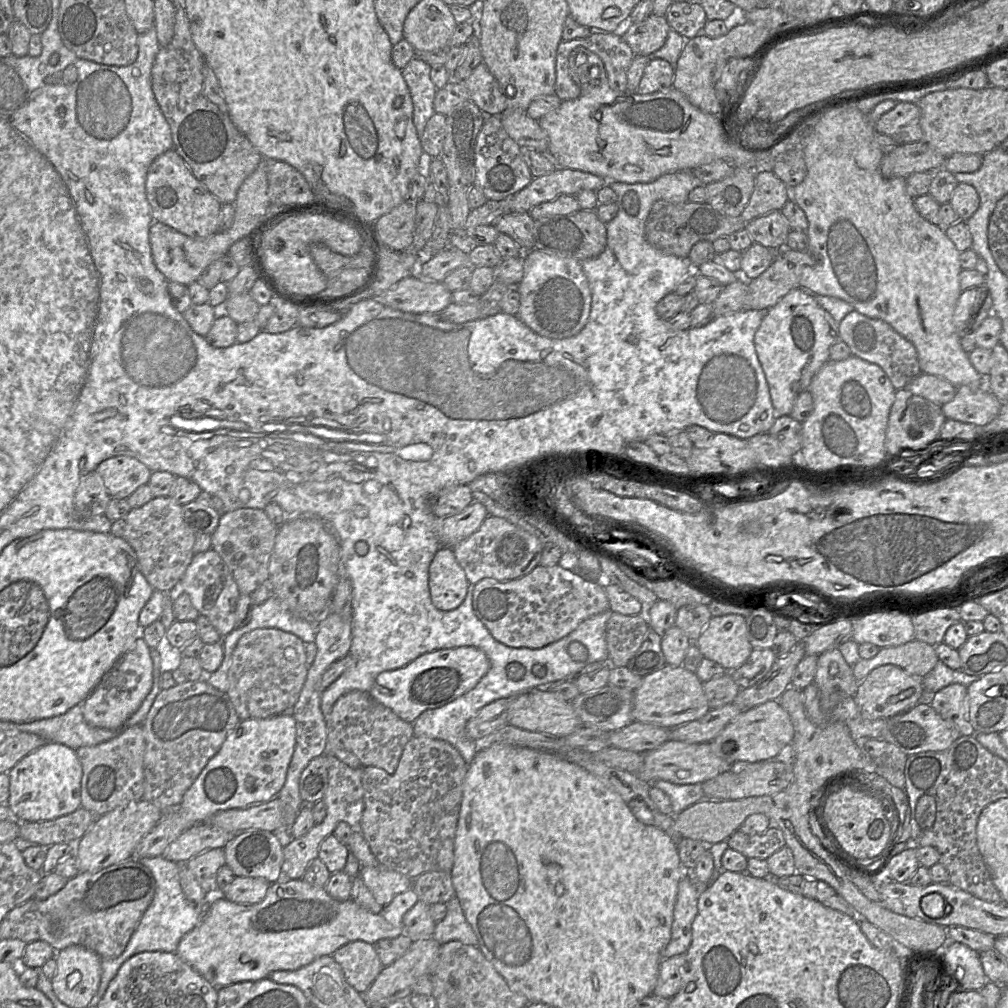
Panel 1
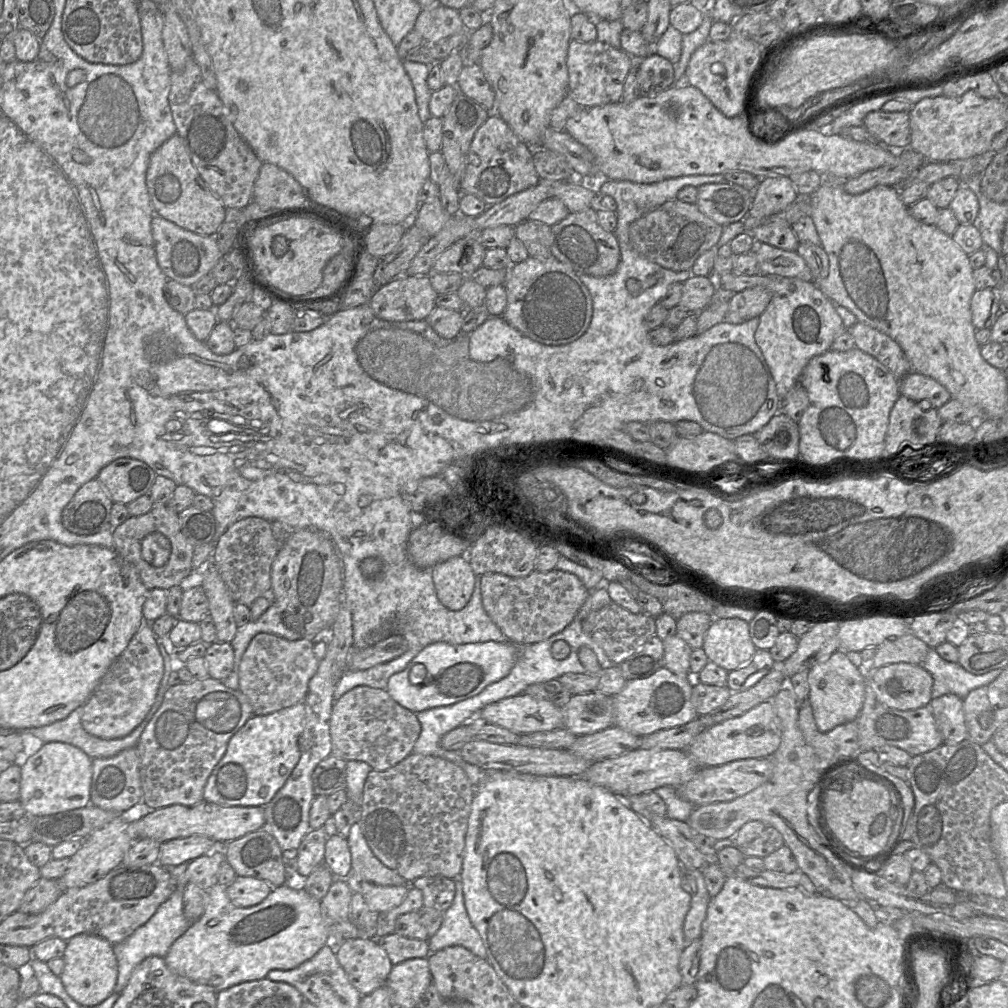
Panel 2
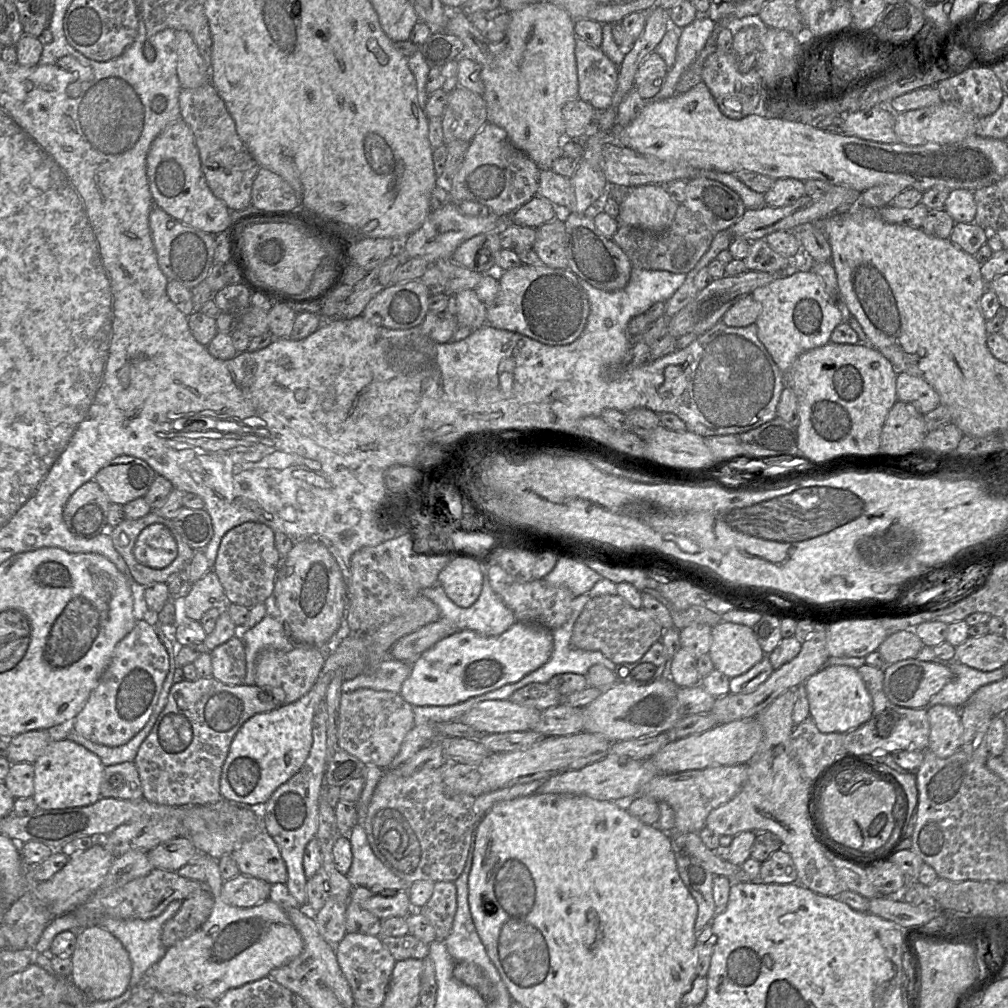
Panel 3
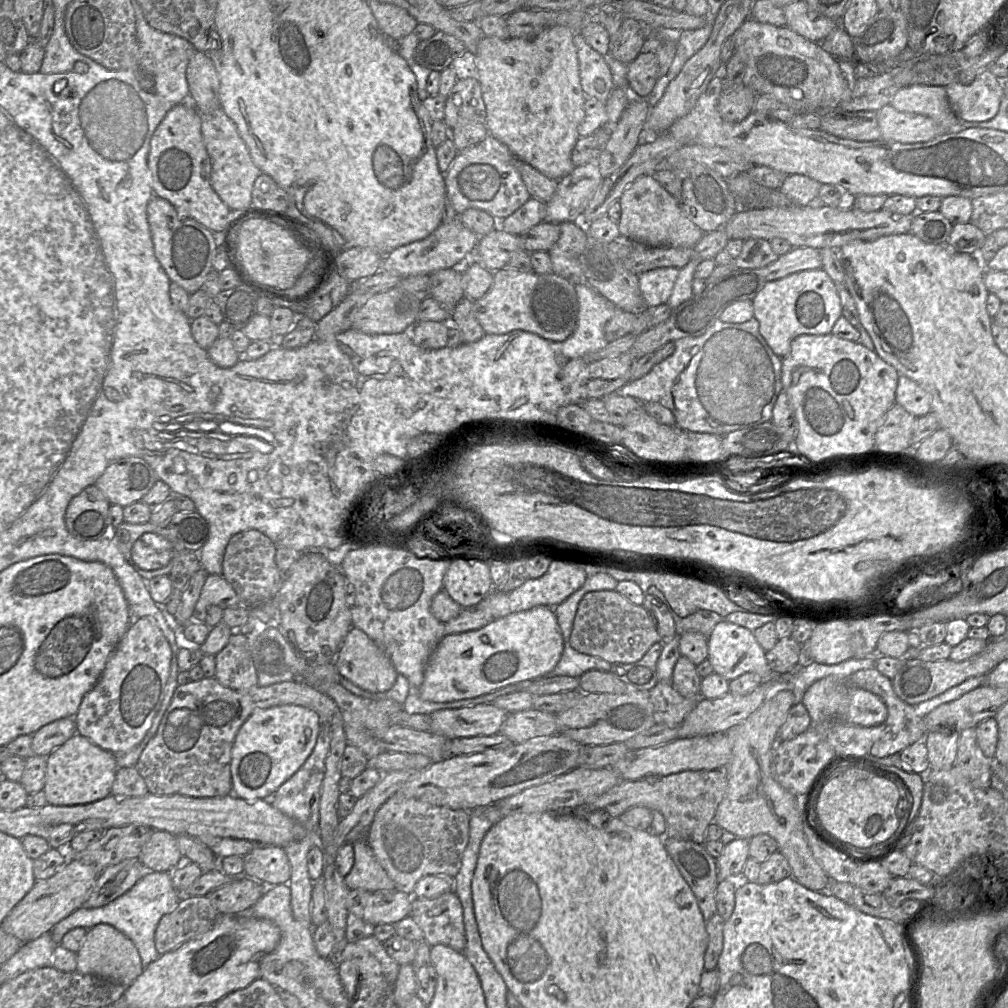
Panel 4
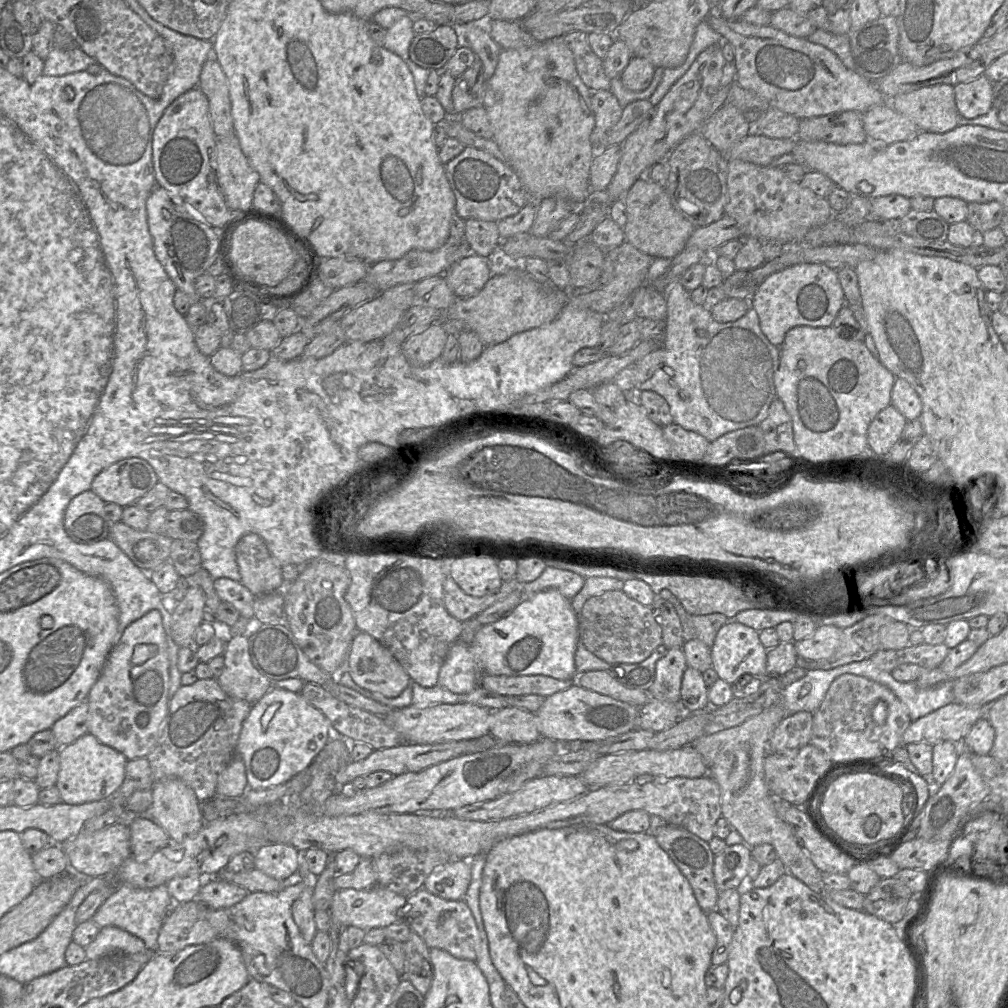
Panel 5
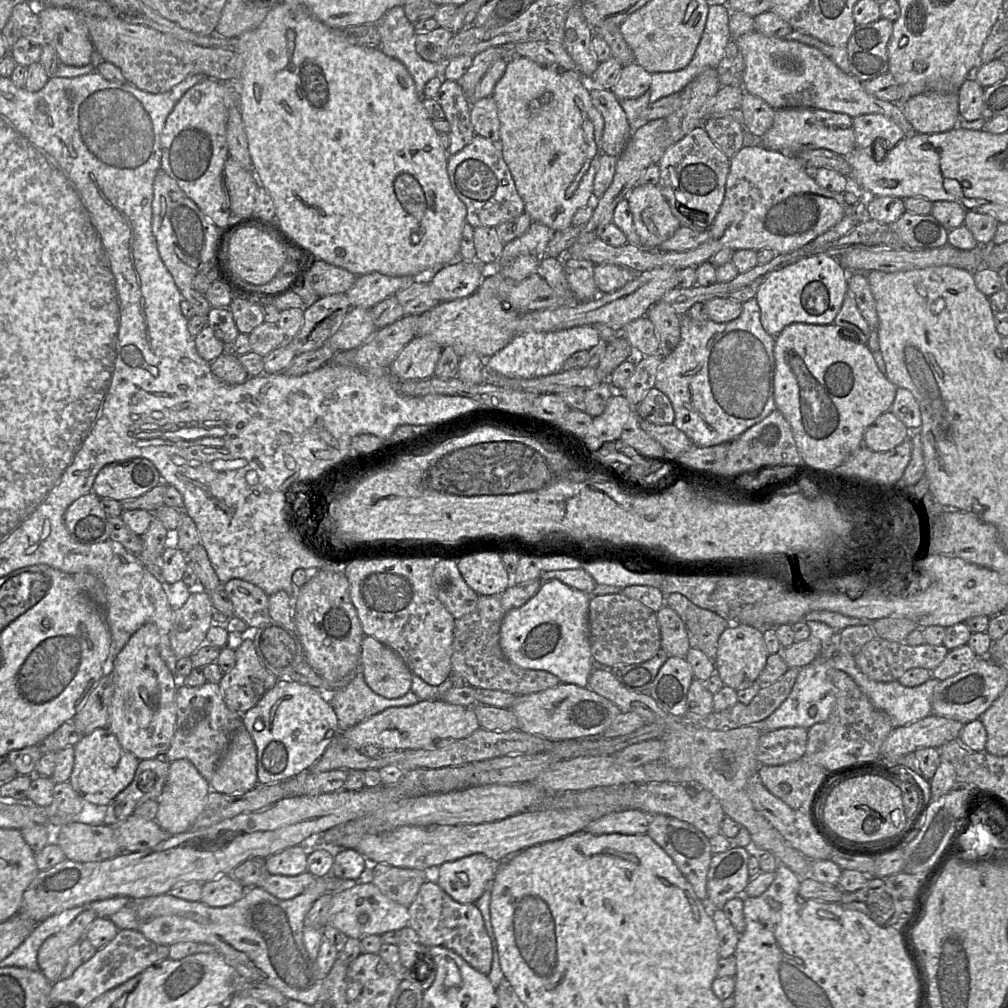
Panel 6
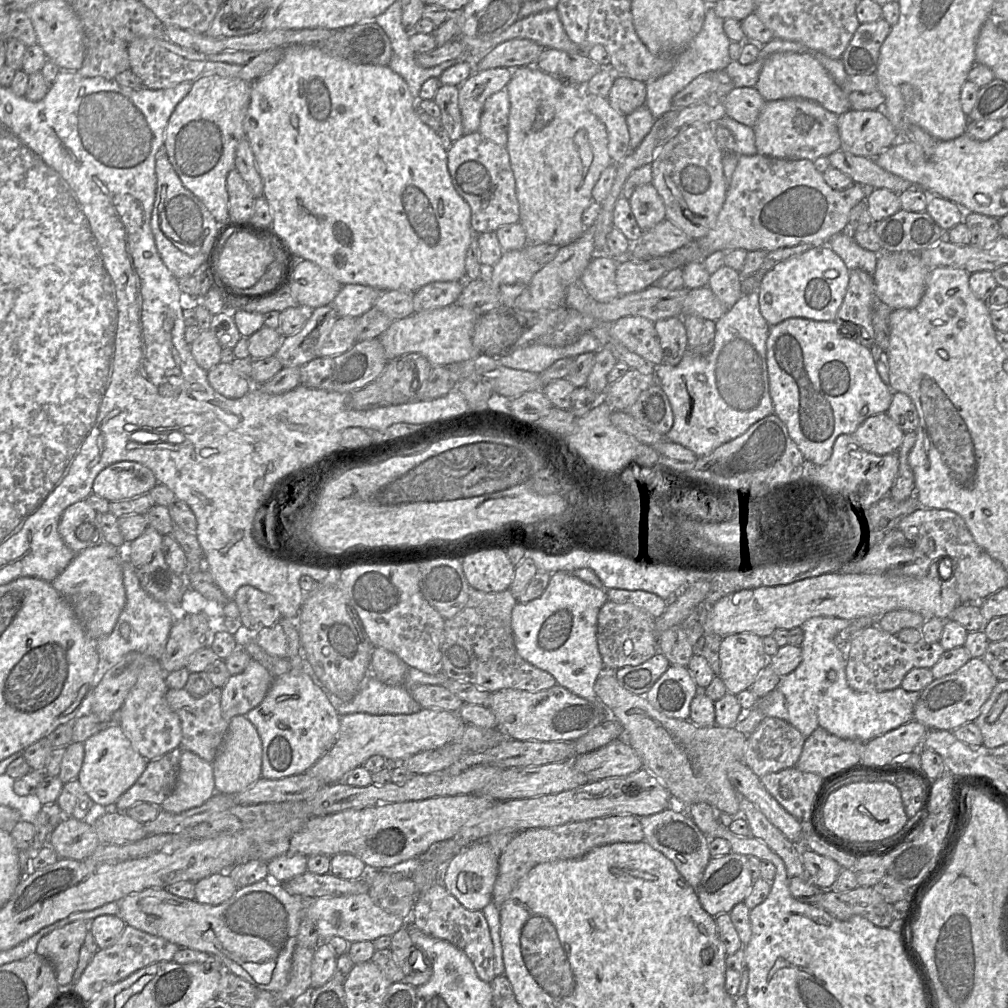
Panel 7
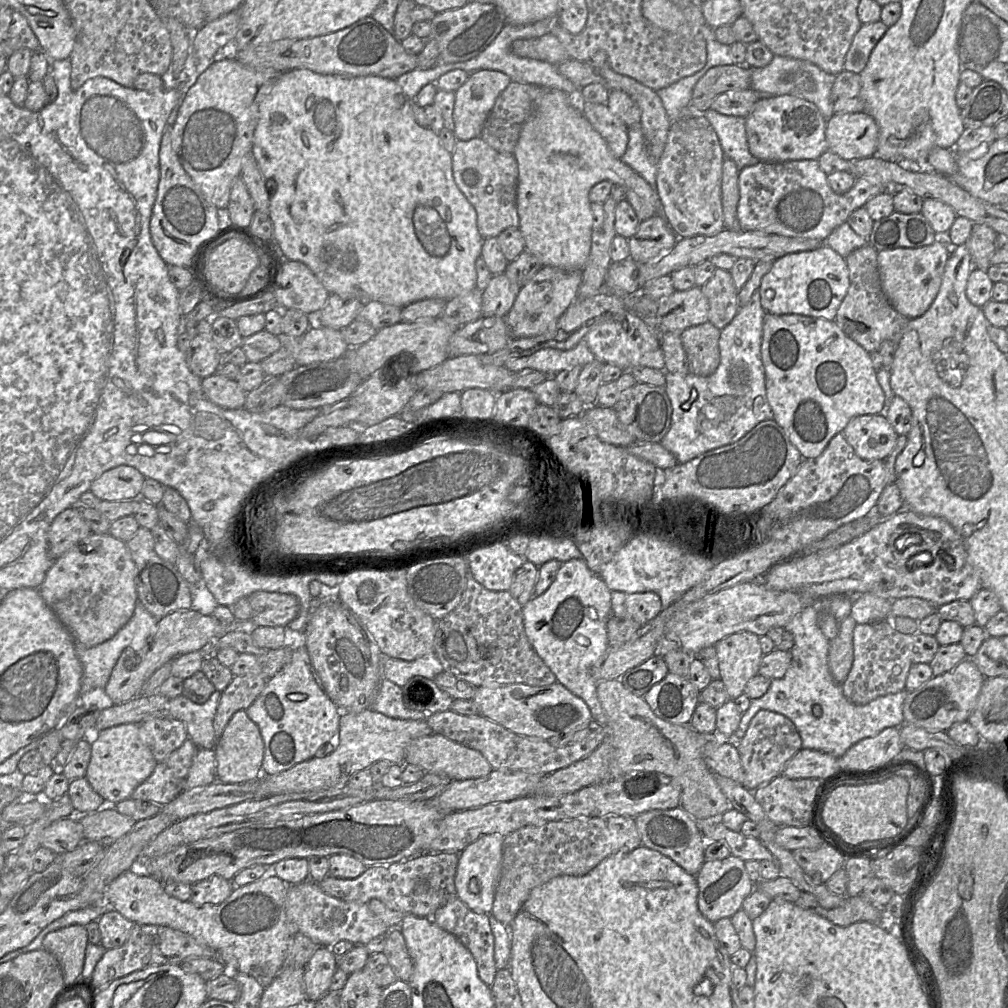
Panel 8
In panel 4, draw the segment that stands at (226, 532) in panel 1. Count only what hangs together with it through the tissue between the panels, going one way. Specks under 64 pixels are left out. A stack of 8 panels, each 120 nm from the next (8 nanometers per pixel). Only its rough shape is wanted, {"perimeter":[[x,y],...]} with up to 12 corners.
{"perimeter":[[251,529],[233,535],[222,576],[240,603],[276,597],[276,546]]}

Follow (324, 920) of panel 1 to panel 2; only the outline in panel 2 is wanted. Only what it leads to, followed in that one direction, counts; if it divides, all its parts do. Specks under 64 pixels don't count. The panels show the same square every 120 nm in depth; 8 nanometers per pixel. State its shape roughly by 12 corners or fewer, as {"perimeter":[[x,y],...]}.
{"perimeter":[[300,885],[204,914],[164,957],[216,993],[296,968],[325,945],[392,934],[423,908],[409,885],[375,928],[328,919]]}

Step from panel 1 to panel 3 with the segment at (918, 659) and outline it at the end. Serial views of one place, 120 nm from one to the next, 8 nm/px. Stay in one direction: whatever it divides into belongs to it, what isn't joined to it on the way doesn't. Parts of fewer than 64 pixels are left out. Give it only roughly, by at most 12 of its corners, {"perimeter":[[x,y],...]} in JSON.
{"perimeter":[[915,632],[889,634],[878,650],[887,664],[916,658]]}

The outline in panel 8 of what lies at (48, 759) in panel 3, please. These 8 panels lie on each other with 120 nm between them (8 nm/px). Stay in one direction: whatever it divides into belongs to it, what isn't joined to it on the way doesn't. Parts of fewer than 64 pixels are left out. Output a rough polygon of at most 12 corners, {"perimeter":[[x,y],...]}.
{"perimeter":[[139,724],[100,731],[85,778],[104,800],[130,798],[158,763]]}

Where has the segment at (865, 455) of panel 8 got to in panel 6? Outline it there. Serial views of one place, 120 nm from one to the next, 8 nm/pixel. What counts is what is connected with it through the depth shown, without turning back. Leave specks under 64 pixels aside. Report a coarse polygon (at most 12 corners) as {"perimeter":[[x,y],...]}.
{"perimeter":[[891,411],[881,414],[863,436],[876,452],[910,438],[910,429]]}

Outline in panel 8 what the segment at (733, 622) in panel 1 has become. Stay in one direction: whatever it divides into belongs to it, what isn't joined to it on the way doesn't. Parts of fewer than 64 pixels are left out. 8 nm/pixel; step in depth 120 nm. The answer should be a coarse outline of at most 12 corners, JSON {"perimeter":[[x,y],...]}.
{"perimeter":[[738,632],[715,644],[729,698],[744,694],[764,656],[759,636]]}

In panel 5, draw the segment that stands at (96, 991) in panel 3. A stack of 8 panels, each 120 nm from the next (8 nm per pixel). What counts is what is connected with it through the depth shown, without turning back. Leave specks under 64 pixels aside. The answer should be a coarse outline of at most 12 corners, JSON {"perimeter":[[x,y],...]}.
{"perimeter":[[115,926],[101,928],[86,960],[145,950],[141,939]]}

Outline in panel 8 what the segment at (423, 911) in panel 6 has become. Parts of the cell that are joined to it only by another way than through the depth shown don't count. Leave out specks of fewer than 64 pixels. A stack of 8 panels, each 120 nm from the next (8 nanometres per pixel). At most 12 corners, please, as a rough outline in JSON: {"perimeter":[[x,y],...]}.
{"perimeter":[[457,896],[431,919],[472,954],[480,979],[497,972],[489,914]]}

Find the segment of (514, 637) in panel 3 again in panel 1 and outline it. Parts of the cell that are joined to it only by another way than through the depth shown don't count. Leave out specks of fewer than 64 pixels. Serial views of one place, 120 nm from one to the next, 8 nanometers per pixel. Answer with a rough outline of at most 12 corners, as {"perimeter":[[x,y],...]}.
{"perimeter":[[478,648],[439,649],[381,672],[369,693],[413,724],[473,689]]}

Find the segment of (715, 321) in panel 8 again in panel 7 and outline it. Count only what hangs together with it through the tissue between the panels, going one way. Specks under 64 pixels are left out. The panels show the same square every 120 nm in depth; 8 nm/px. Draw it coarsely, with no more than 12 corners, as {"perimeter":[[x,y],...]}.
{"perimeter":[[723,265],[707,287],[729,310],[742,296],[742,277]]}

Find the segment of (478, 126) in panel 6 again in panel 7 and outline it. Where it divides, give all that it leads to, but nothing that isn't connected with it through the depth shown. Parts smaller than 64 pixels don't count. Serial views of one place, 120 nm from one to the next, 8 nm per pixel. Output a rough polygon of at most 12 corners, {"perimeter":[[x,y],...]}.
{"perimeter":[[506,89],[484,103],[480,132],[506,147],[510,100]]}

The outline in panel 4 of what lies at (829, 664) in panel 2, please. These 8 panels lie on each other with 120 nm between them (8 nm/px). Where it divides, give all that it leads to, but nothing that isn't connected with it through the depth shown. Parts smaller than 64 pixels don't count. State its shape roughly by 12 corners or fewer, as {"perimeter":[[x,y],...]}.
{"perimeter":[[833,675],[814,682],[802,703],[812,725],[882,724],[878,695]]}

